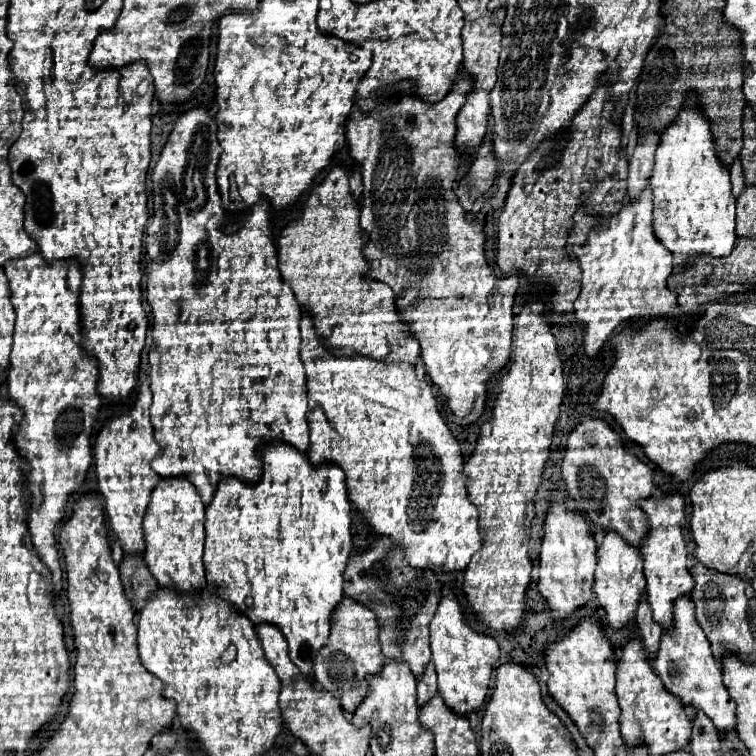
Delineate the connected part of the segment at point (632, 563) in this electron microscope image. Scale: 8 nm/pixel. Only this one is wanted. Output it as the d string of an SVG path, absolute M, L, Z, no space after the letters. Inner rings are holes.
M607 532L599 550L597 550L597 572L595 572L595 594L599 606L605 608L605 622L613 630L625 628L635 620L637 604L641 604L645 594L645 576L643 576L643 556L639 548L629 546L621 536Z

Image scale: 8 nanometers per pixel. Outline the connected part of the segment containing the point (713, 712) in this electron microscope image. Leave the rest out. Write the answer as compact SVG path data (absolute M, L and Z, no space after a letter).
M679 598L673 606L673 632L663 632L659 652L655 656L655 672L665 690L681 700L683 706L695 706L705 712L715 728L723 734L735 730L735 704L723 686L719 662L711 654L711 646L695 620L695 604L689 598Z

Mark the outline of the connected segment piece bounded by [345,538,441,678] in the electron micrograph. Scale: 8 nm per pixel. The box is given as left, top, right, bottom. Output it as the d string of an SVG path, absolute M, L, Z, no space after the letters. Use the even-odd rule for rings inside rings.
M375 538L367 552L351 554L345 570L345 594L377 614L383 656L409 664L413 676L421 676L431 662L429 622L441 598L437 576L407 566L401 548L387 538Z

